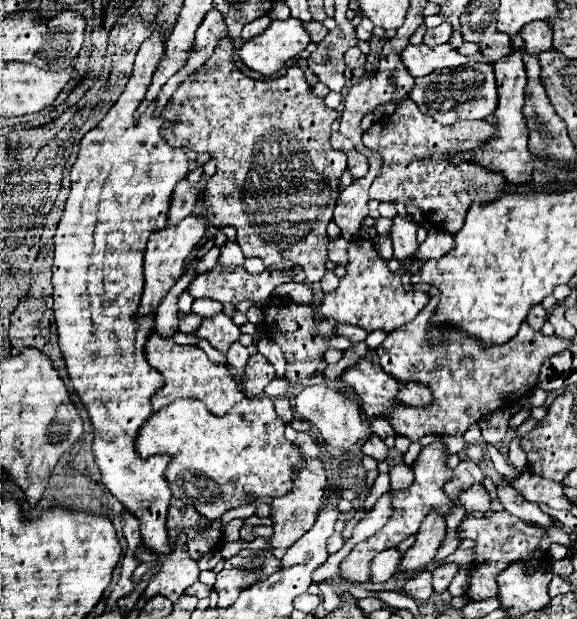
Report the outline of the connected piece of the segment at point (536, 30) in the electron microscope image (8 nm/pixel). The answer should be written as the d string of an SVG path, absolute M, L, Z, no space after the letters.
M548 22L526 24L526 28L522 28L520 36L522 36L524 48L530 56L538 56L546 50L552 50L552 36L550 36Z

